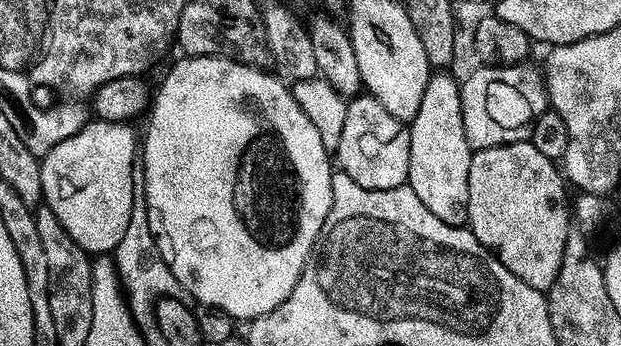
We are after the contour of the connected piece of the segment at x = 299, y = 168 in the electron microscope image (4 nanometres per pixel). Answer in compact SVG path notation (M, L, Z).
M180 57L180 62L171 66L171 71L163 78L159 91L155 90L149 106L151 119L147 122L147 135L141 138L141 190L146 194L146 205L153 211L154 217L163 225L163 234L171 245L169 265L173 276L189 291L196 303L221 308L229 317L242 320L254 320L262 314L273 312L293 292L297 280L315 247L321 224L329 216L333 204L333 158L321 144L317 128L309 121L309 116L301 112L301 104L293 100L291 86L282 77L274 78L266 74L266 69L246 66L231 58L188 58Z

